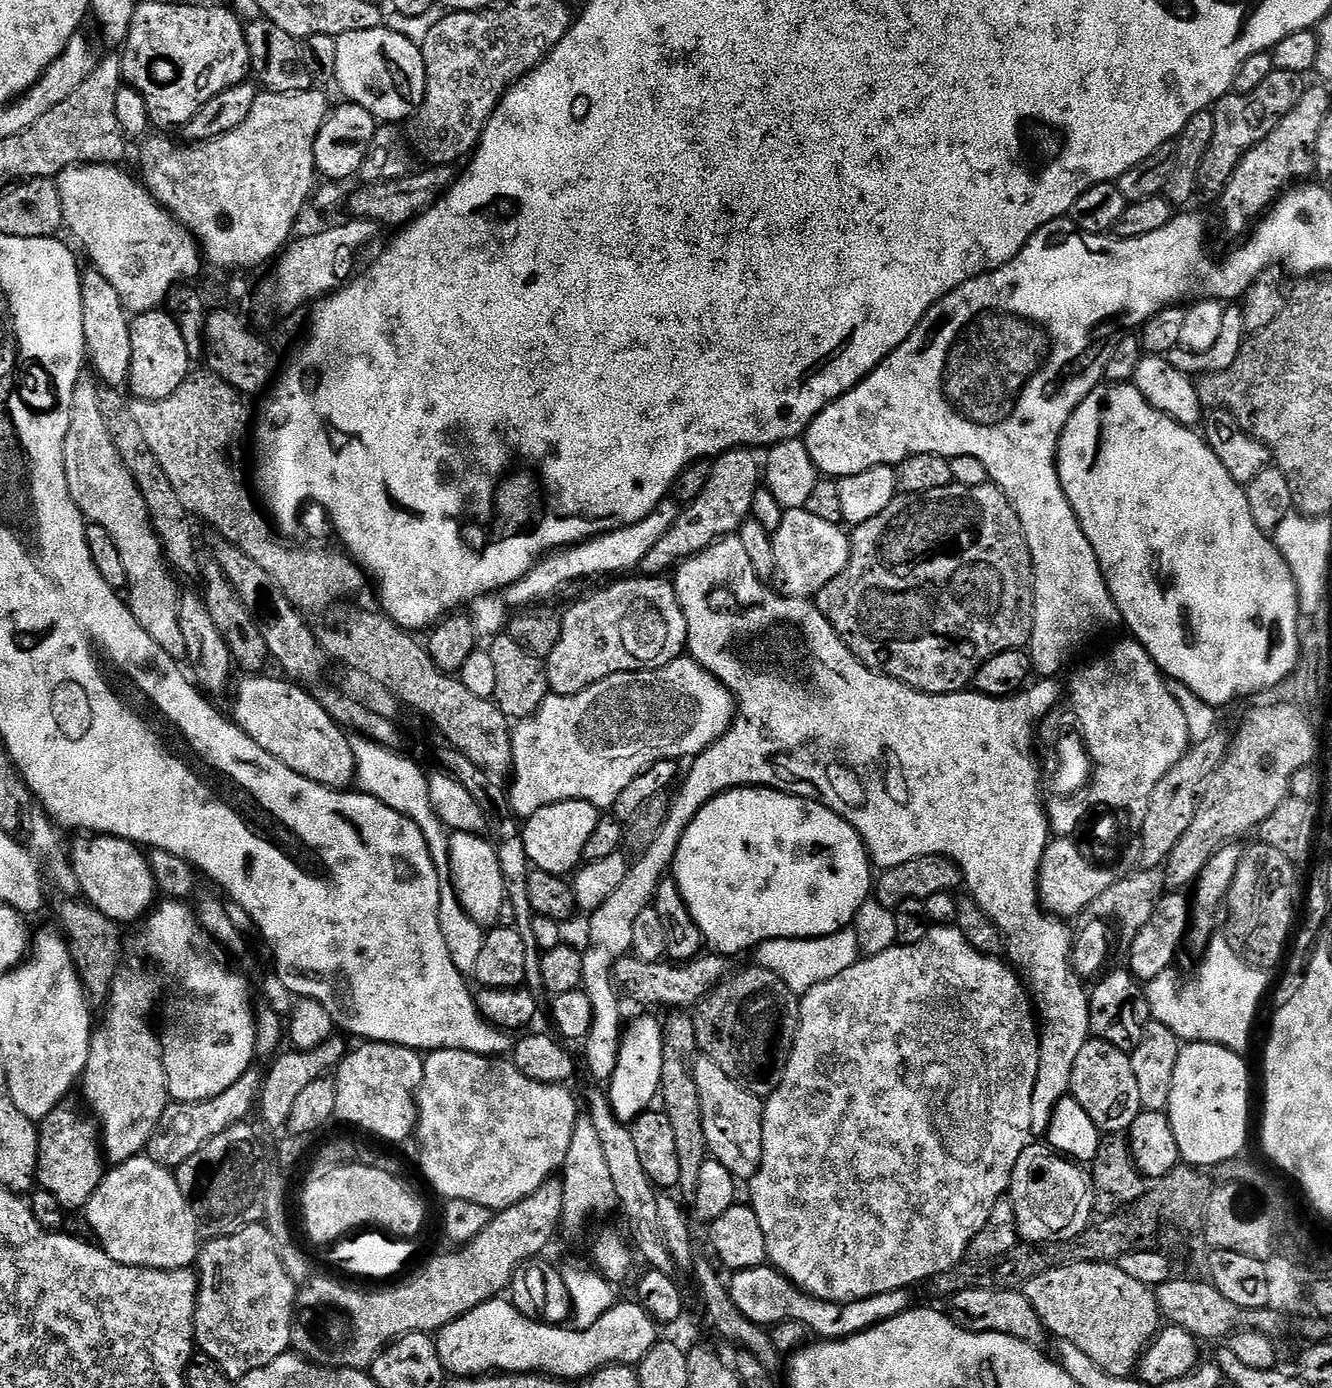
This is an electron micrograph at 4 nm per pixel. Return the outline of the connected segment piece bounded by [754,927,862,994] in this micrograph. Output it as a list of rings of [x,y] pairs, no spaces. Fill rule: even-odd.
[[[847,927],[829,936],[816,936],[813,940],[768,940],[755,949],[754,956],[759,967],[769,968],[774,975],[784,979],[792,992],[803,994],[822,982],[830,982],[830,978],[838,978],[842,970],[850,970],[850,966],[862,959],[862,951],[859,934]]]

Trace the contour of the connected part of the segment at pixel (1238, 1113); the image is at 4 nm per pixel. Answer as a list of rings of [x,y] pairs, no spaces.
[[[1188,1042],[1180,1049],[1178,1056],[1178,1066],[1175,1067],[1175,1082],[1172,1084],[1172,1094],[1166,1105],[1166,1115],[1172,1122],[1172,1129],[1176,1135],[1176,1141],[1180,1147],[1180,1158],[1185,1165],[1201,1170],[1215,1169],[1217,1166],[1225,1164],[1227,1160],[1235,1160],[1245,1155],[1244,1147],[1248,1144],[1248,1123],[1252,1120],[1252,1076],[1248,1073],[1248,1064],[1245,1057],[1239,1052],[1234,1052],[1230,1048],[1224,1048],[1221,1044],[1198,1044]]]

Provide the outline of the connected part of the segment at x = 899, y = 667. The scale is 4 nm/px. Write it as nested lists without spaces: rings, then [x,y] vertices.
[[[995,482],[978,484],[973,488],[954,483],[942,490],[901,495],[888,509],[882,510],[877,517],[870,518],[862,525],[864,537],[855,543],[851,564],[842,575],[834,578],[834,582],[827,584],[818,593],[820,609],[837,629],[843,630],[849,637],[861,636],[866,643],[873,644],[876,648],[884,648],[885,658],[892,663],[891,671],[905,684],[933,694],[965,691],[975,681],[980,668],[987,660],[1015,648],[1023,649],[1024,643],[1033,639],[1034,629],[1038,624],[1038,612],[1036,616],[1036,608],[1032,605],[1036,600],[1035,594],[1032,593],[1032,548],[1028,545],[1024,524],[1016,517],[1011,503],[1013,504],[1013,501],[1009,493]]]

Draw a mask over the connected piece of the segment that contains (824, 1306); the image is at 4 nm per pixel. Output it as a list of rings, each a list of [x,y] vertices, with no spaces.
[[[772,1266],[745,1268],[739,1273],[741,1301],[748,1300],[746,1315],[761,1326],[775,1326],[787,1320],[804,1320],[811,1331],[824,1340],[845,1340],[847,1336],[857,1336],[874,1326],[884,1324],[890,1318],[898,1318],[898,1314],[913,1307],[912,1292],[907,1288],[890,1290],[886,1294],[878,1294],[861,1300],[823,1300],[813,1296],[793,1284],[783,1272]]]

